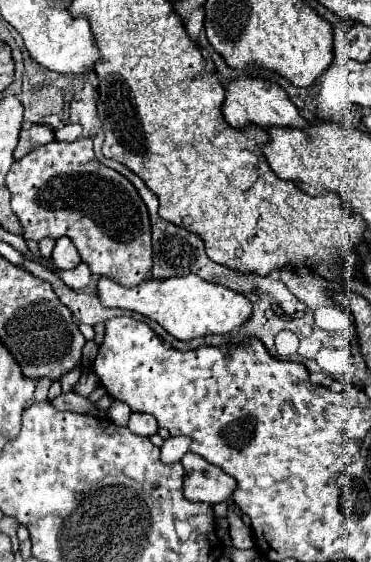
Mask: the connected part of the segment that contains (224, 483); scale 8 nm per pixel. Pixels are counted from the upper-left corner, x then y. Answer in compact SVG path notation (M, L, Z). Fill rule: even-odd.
M187 453L181 463L185 467L183 489L189 501L201 501L209 505L227 501L233 507L231 491L235 489L235 481L225 471L195 453Z

